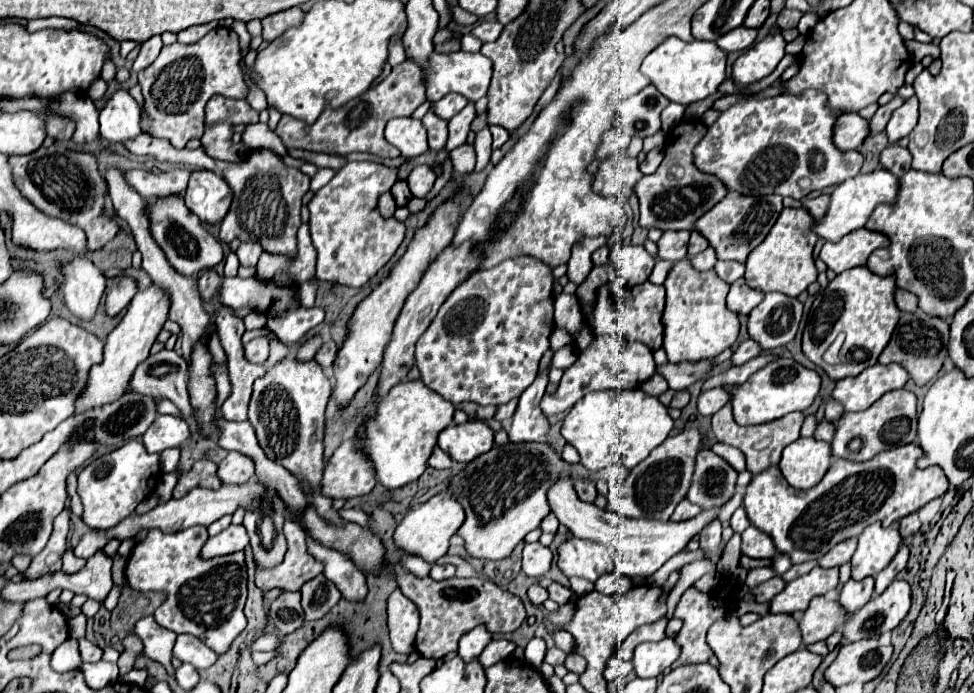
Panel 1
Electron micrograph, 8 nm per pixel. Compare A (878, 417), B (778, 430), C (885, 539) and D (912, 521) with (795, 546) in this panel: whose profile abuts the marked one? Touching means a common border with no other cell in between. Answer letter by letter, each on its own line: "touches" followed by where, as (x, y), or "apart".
A: touches (875, 456)
B: touches (765, 468)
C: touches (880, 524)
D: touches (907, 515)

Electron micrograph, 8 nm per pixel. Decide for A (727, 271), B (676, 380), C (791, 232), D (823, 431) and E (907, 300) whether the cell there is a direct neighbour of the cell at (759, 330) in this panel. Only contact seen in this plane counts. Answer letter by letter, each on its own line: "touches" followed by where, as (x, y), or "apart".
A: apart
B: apart
C: touches (781, 293)
D: apart
E: apart

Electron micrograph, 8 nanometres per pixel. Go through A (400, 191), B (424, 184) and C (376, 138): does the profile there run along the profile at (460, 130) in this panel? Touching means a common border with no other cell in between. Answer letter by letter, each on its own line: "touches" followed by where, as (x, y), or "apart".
A: apart
B: apart
C: apart

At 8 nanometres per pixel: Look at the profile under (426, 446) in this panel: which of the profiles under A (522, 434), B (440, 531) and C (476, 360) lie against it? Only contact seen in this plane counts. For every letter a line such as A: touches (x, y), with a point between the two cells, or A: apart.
A: apart
B: apart
C: touches (437, 393)

